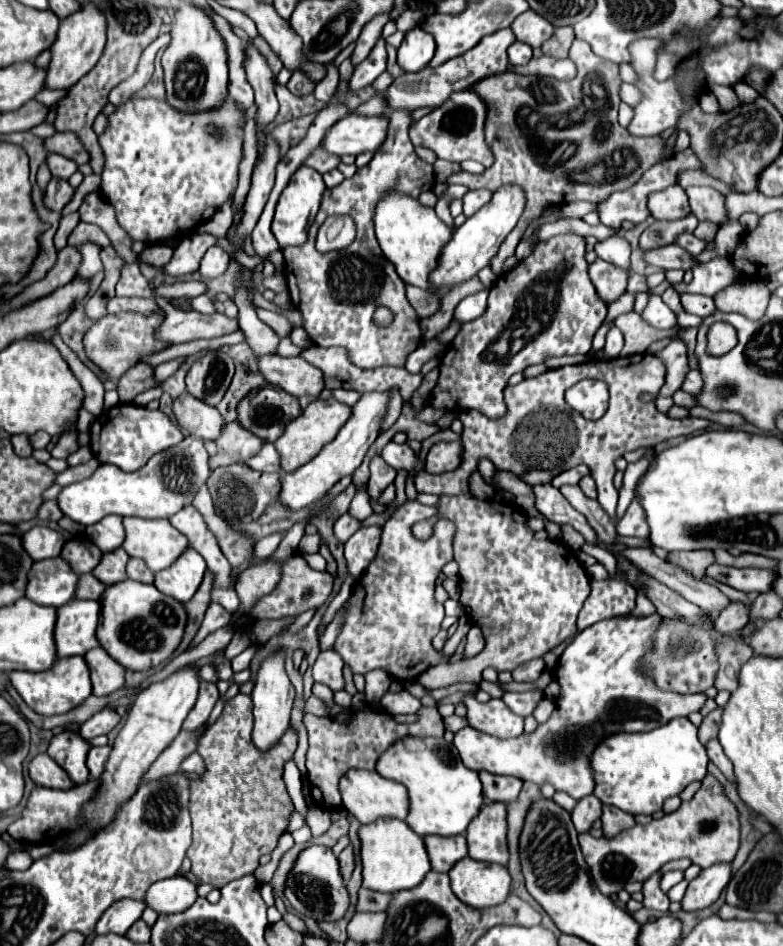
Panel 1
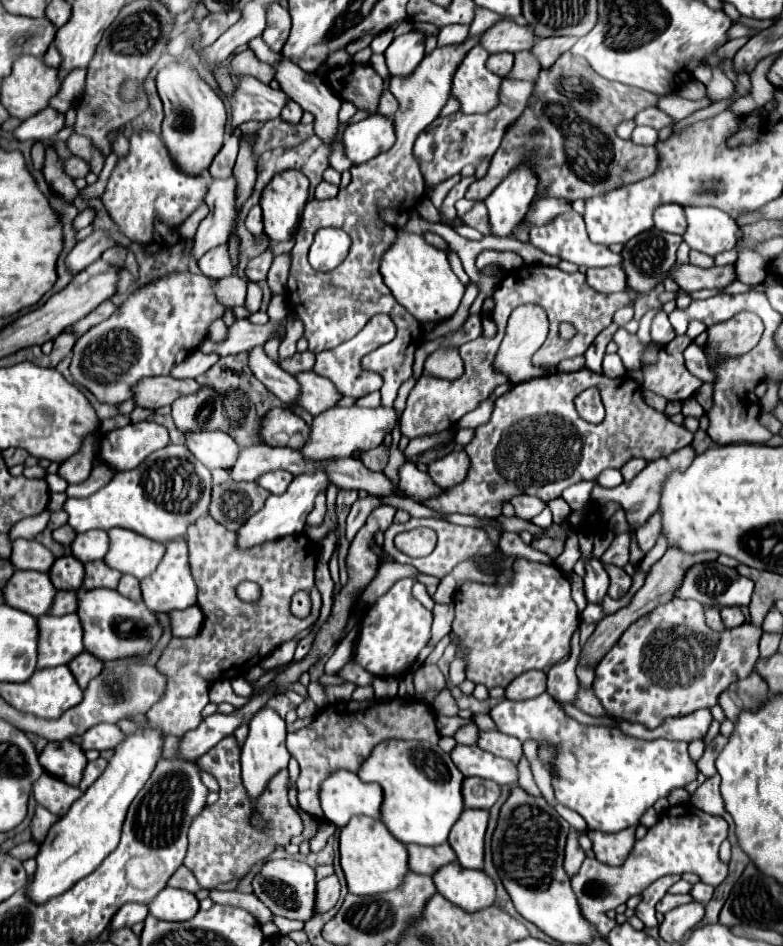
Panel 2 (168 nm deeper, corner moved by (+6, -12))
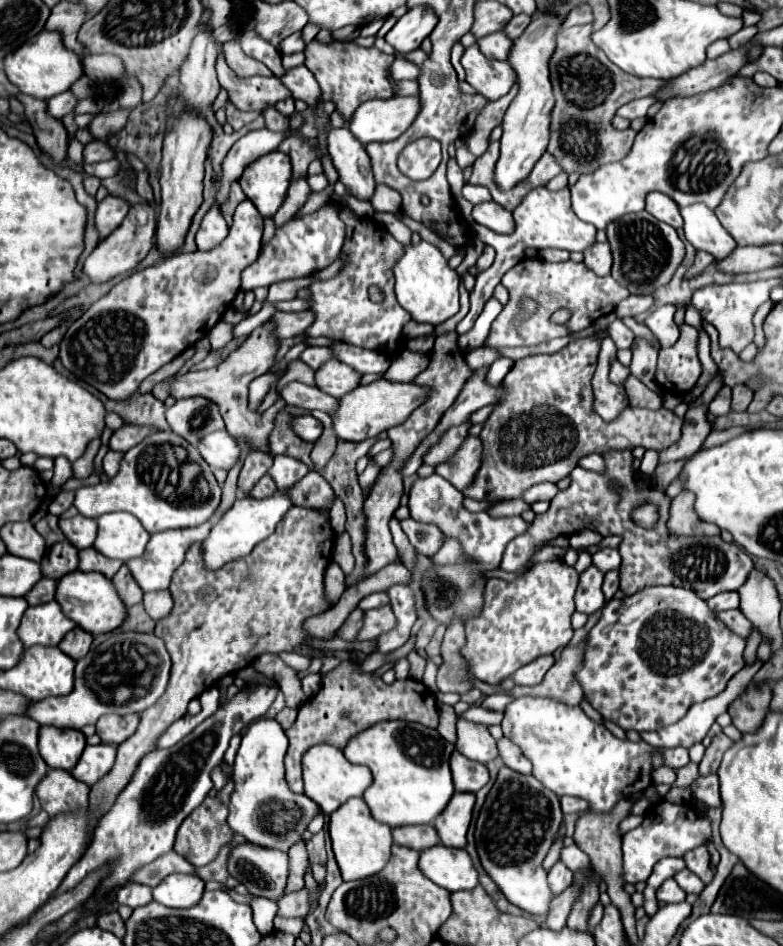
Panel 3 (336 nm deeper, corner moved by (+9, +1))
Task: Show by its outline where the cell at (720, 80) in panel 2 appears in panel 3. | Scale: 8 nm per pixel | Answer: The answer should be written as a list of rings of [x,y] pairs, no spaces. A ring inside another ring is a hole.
[[[742,27],[738,33],[734,33],[734,35],[730,37],[730,45],[732,45],[732,49],[740,49],[740,47],[746,45],[746,43],[750,41],[750,37],[754,37],[756,33],[758,33],[756,27]]]

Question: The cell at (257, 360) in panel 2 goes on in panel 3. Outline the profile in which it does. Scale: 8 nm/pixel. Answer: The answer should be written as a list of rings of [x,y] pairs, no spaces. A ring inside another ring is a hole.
[[[288,383],[280,391],[280,395],[284,397],[284,401],[288,405],[296,405],[296,407],[302,407],[302,409],[308,409],[308,411],[320,409],[320,411],[328,413],[330,417],[334,417],[336,409],[338,409],[336,397],[322,393],[318,387],[308,387],[304,383]]]

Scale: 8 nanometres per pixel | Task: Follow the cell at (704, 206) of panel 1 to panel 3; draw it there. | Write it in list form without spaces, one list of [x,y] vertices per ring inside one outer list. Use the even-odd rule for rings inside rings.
[[[702,203],[680,209],[684,217],[684,237],[694,245],[696,251],[706,251],[714,259],[724,259],[736,249],[736,241],[722,229],[712,209]]]

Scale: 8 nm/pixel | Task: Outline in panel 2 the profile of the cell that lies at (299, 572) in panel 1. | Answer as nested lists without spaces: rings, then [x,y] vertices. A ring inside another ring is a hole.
[[[207,514],[189,526],[187,544],[189,544],[189,564],[191,564],[191,570],[193,570],[193,576],[195,576],[195,582],[199,588],[197,604],[205,614],[205,622],[203,622],[201,632],[195,638],[173,638],[157,662],[157,670],[165,676],[167,686],[165,686],[163,698],[147,714],[149,714],[149,720],[157,722],[157,726],[161,726],[161,730],[165,730],[165,734],[169,734],[169,736],[183,736],[185,732],[195,730],[201,724],[201,720],[203,720],[201,710],[209,704],[207,692],[209,692],[211,682],[225,678],[225,674],[247,674],[249,668],[259,664],[277,646],[291,640],[303,628],[313,626],[317,622],[319,610],[321,610],[321,594],[313,584],[315,562],[319,558],[321,548],[319,548],[319,542],[307,538],[305,534],[285,536],[285,538],[279,538],[273,542],[265,542],[265,544],[241,550],[237,546],[237,534],[225,530],[225,526],[217,524]],[[245,580],[261,586],[261,598],[257,602],[243,602],[237,596],[237,586]],[[299,590],[309,590],[311,602],[313,602],[311,614],[303,620],[295,618],[289,612],[291,596]]]

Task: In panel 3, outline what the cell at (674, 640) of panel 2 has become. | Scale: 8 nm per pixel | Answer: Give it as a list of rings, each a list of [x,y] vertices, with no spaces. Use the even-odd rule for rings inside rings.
[[[644,587],[640,591],[636,591],[634,595],[630,597],[624,597],[624,599],[610,599],[604,609],[602,609],[602,615],[598,619],[598,623],[590,629],[588,633],[588,641],[586,641],[586,649],[584,649],[584,665],[582,669],[576,673],[576,681],[582,685],[582,691],[584,691],[584,697],[588,699],[588,703],[606,719],[606,721],[612,721],[616,723],[618,727],[622,727],[624,731],[638,731],[638,733],[644,733],[644,731],[658,731],[666,725],[672,725],[676,723],[680,717],[686,715],[688,707],[692,703],[698,703],[698,701],[706,701],[710,697],[716,697],[718,693],[722,693],[728,685],[728,681],[744,667],[744,647],[746,647],[746,641],[742,641],[742,637],[738,637],[736,633],[732,633],[720,619],[714,611],[710,611],[710,607],[706,605],[704,599],[700,599],[694,591],[688,591],[688,589],[682,589],[682,587]]]

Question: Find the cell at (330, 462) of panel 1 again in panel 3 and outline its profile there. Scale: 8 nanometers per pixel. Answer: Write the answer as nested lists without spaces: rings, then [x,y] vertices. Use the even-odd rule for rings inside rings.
[[[286,491],[274,493],[274,497],[268,499],[254,499],[254,497],[244,497],[236,499],[234,505],[222,515],[222,519],[210,529],[208,537],[202,541],[202,561],[208,571],[216,571],[224,567],[226,563],[246,557],[260,541],[270,537],[278,525],[278,521],[284,517],[284,513],[292,507]]]

